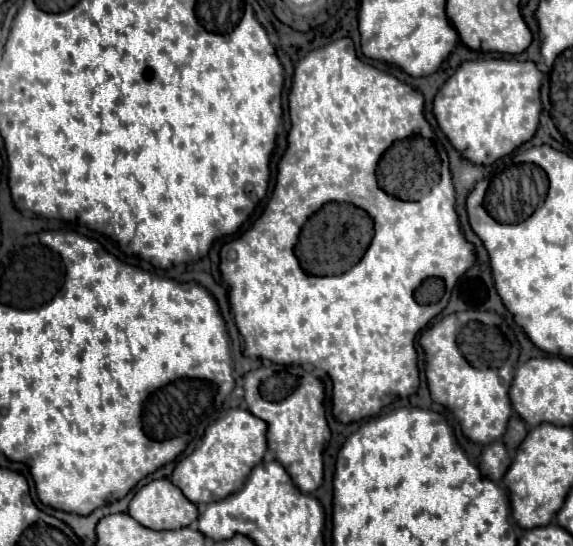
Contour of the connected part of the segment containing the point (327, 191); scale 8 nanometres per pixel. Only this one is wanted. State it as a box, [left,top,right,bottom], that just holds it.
[220,37,476,423]

